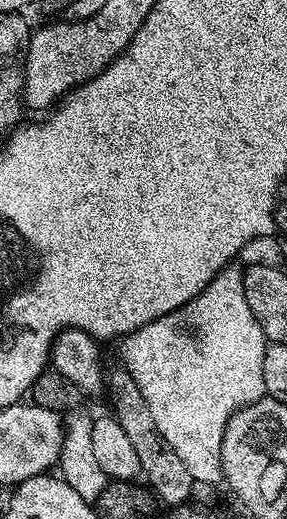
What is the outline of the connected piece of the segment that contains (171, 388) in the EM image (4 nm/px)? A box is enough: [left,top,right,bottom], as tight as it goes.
[120,267,268,485]

